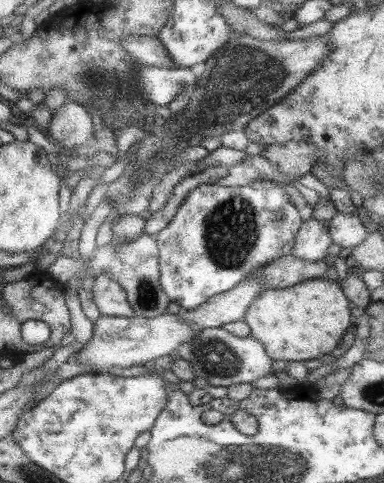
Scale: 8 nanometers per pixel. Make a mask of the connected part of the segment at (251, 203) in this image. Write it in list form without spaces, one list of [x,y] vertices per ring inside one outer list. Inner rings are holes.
[[[255,181],[244,186],[201,184],[189,191],[168,225],[153,236],[158,250],[160,287],[167,299],[177,303],[183,311],[195,309],[209,297],[235,287],[253,270],[291,253],[295,235],[303,222],[288,200],[282,185],[271,181]],[[275,212],[284,214],[281,221],[271,221]]]

